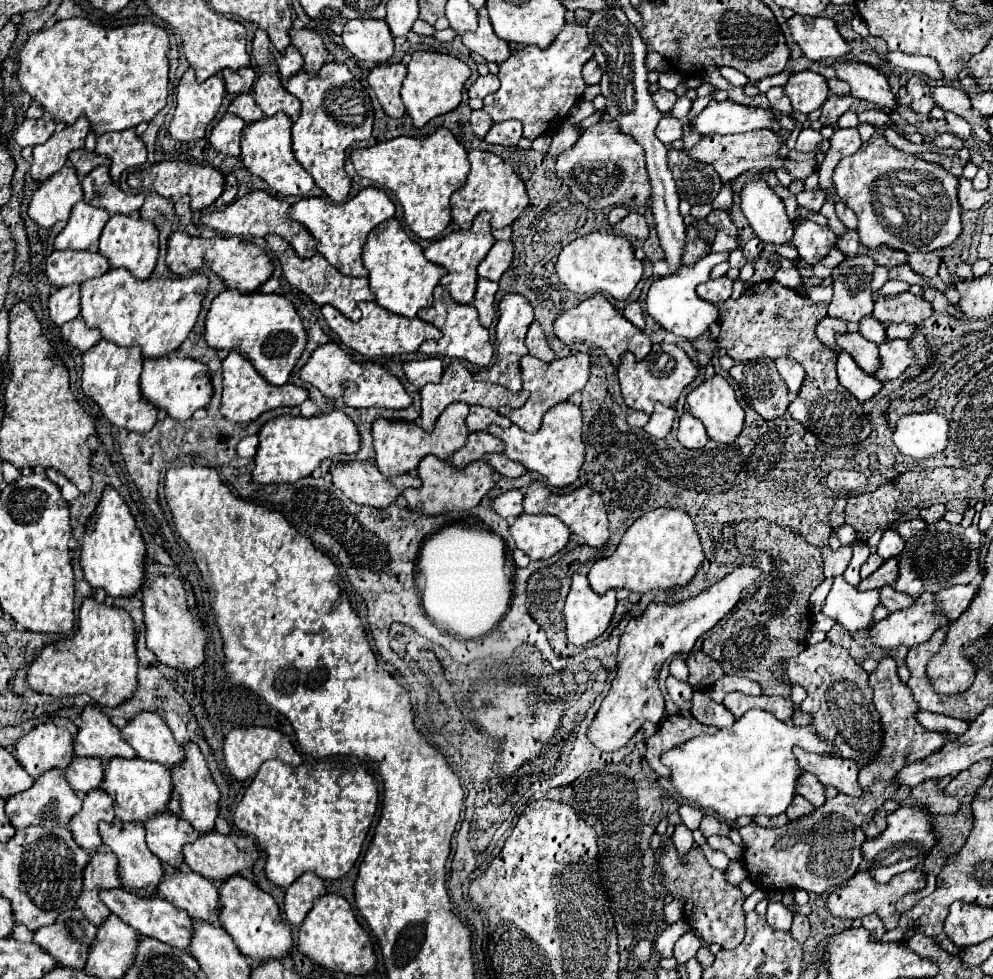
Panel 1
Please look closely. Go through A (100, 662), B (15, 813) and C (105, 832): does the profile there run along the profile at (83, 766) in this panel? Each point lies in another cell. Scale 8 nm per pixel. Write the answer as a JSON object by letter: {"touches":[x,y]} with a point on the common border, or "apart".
{"A":"apart","B":{"touches":[70,786]},"C":"apart"}

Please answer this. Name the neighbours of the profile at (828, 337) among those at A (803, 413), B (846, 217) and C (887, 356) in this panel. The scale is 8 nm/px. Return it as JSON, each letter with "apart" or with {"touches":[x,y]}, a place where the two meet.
{"A":{"touches":[820,338]},"B":"apart","C":"apart"}

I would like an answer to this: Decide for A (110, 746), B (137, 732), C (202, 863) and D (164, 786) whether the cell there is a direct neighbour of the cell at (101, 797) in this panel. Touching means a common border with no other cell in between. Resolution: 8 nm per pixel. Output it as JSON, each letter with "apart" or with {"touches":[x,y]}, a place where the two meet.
{"A":"apart","B":"apart","C":"apart","D":{"touches":[110,799]}}

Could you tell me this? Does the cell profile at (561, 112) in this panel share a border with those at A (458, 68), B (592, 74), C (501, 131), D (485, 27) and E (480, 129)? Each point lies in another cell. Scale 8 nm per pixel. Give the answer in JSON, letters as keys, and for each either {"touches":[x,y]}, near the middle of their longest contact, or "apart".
{"A":"apart","B":{"touches":[581,72]},"C":{"touches":[512,118]},"D":{"touches":[506,58]},"E":{"touches":[488,115]}}

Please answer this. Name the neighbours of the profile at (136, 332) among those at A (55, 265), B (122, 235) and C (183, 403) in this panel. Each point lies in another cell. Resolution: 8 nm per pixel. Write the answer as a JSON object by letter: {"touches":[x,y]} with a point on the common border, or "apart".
{"A":{"touches":[95,277]},"B":{"touches":[130,272]},"C":{"touches":[158,357]}}

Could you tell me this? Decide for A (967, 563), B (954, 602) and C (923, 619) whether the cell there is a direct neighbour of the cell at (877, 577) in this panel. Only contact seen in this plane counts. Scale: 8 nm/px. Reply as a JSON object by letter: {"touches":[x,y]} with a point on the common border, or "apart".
{"A":{"touches":[897,571]},"B":"apart","C":"apart"}

